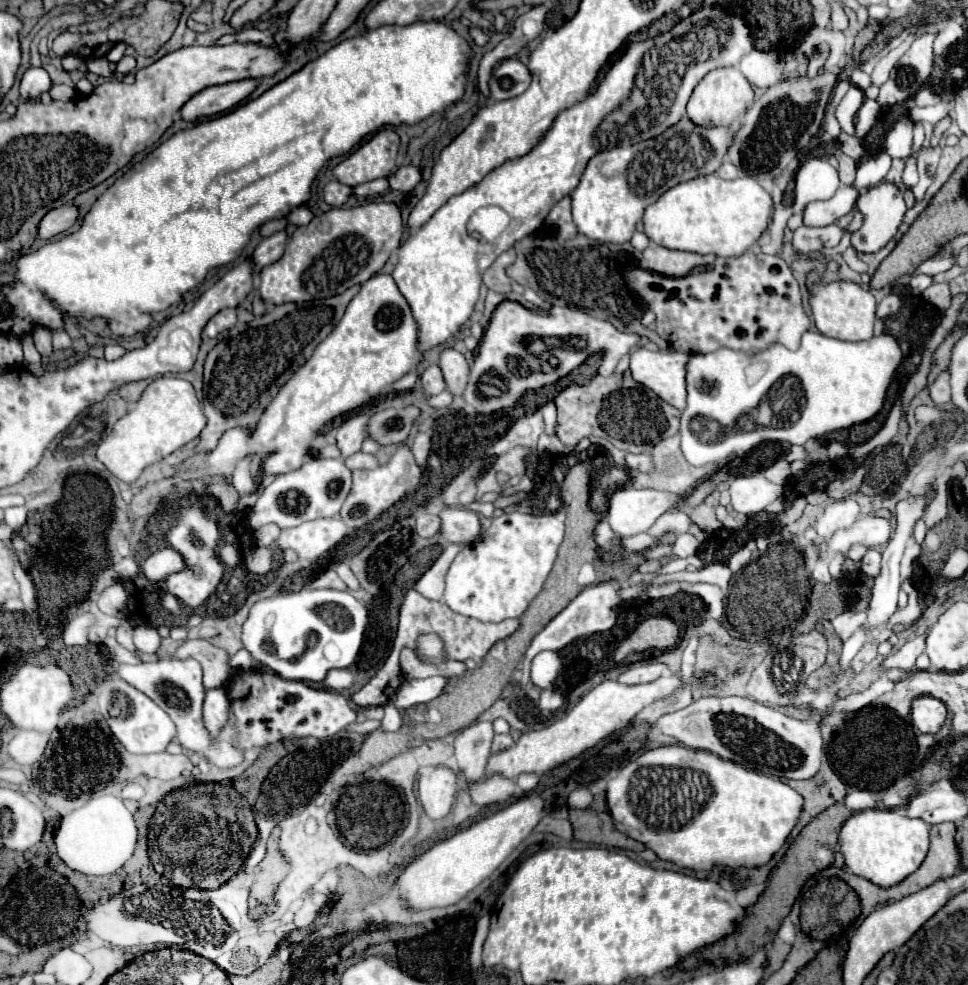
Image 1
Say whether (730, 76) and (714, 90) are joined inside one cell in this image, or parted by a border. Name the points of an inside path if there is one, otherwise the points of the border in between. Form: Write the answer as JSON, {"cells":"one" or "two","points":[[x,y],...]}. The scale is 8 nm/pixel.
{"cells":"one","points":[[724,87]]}

